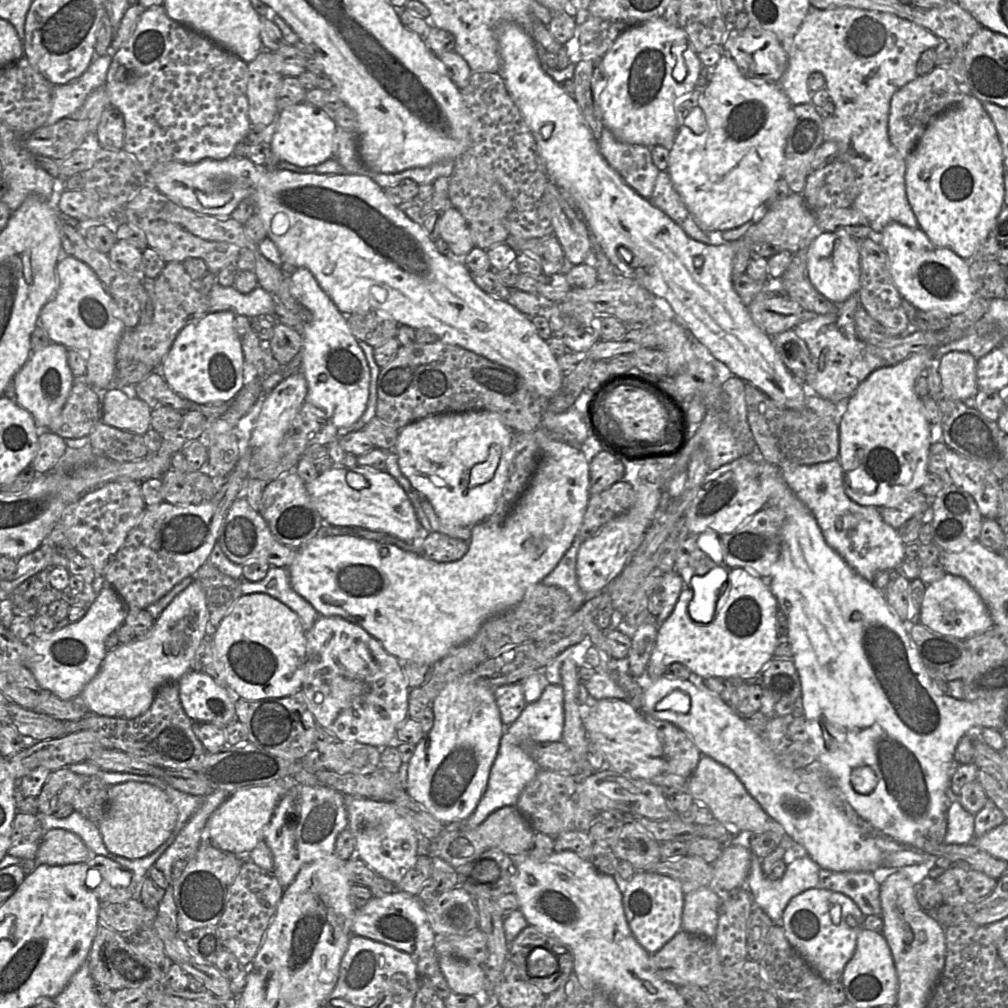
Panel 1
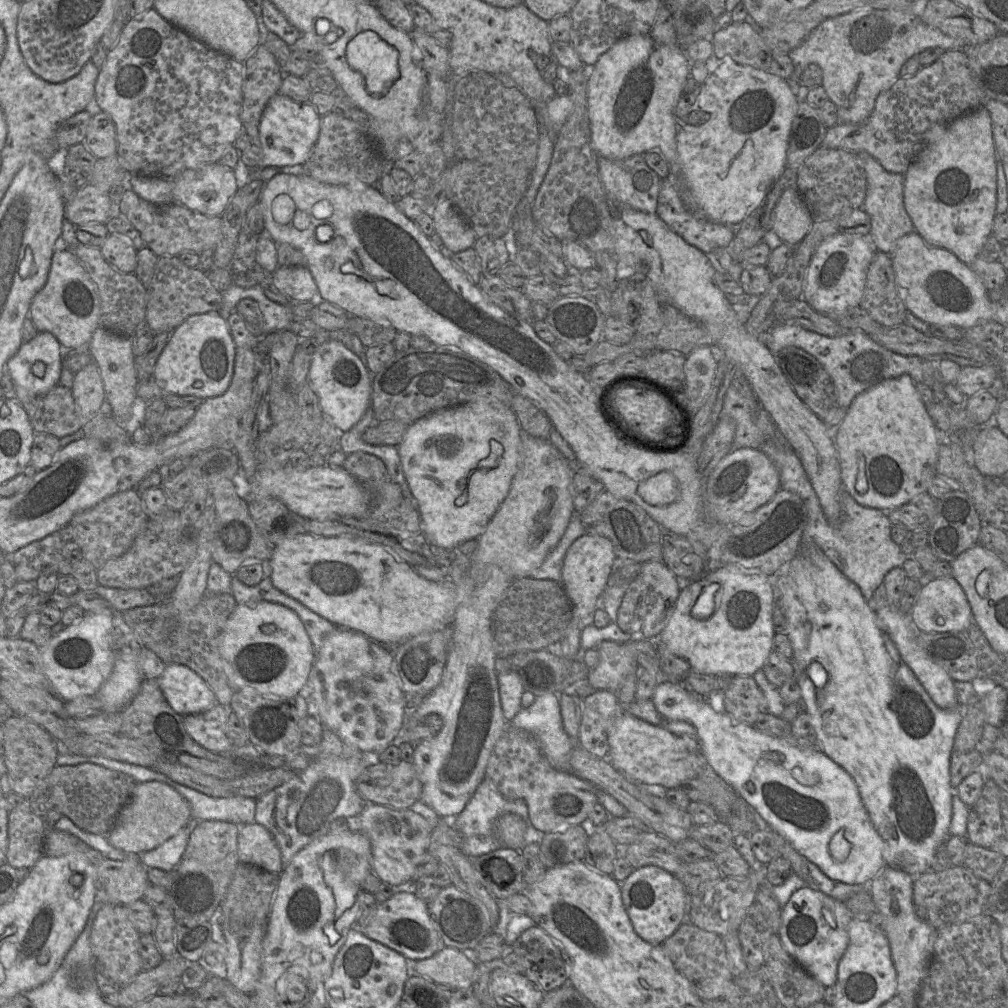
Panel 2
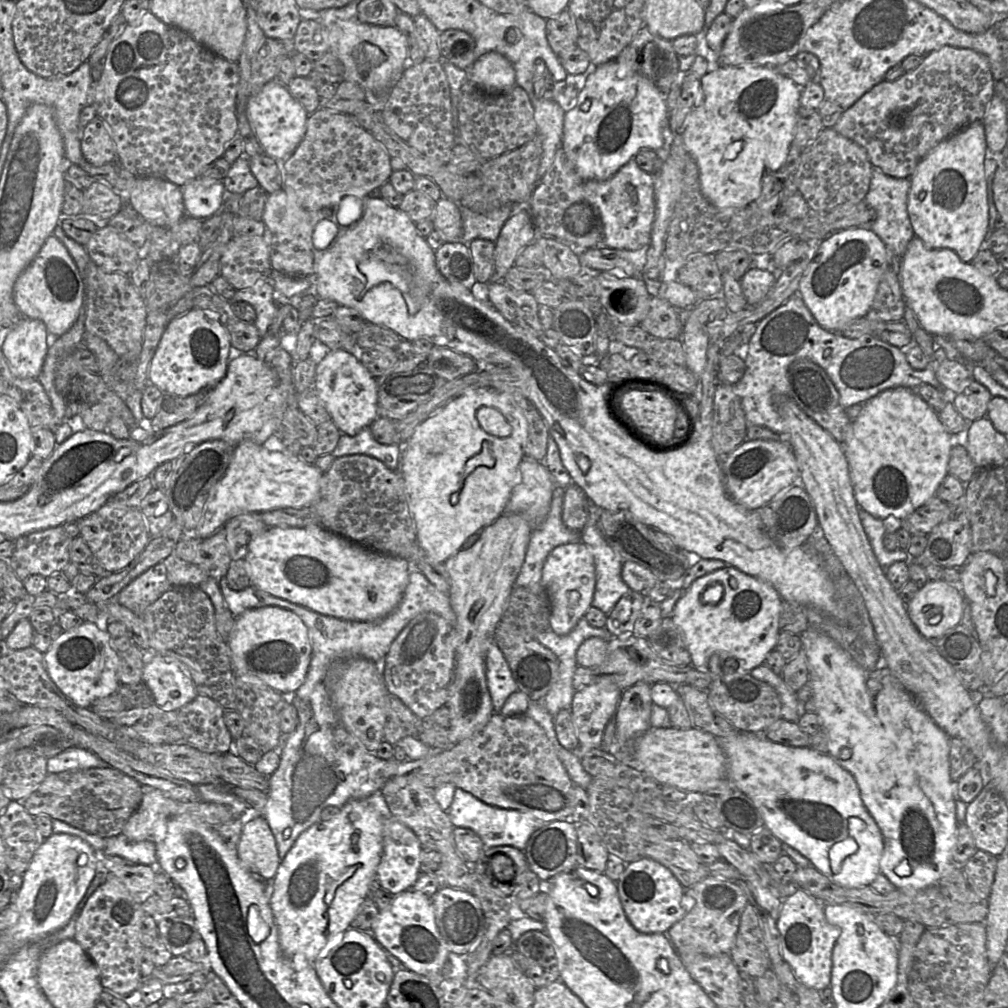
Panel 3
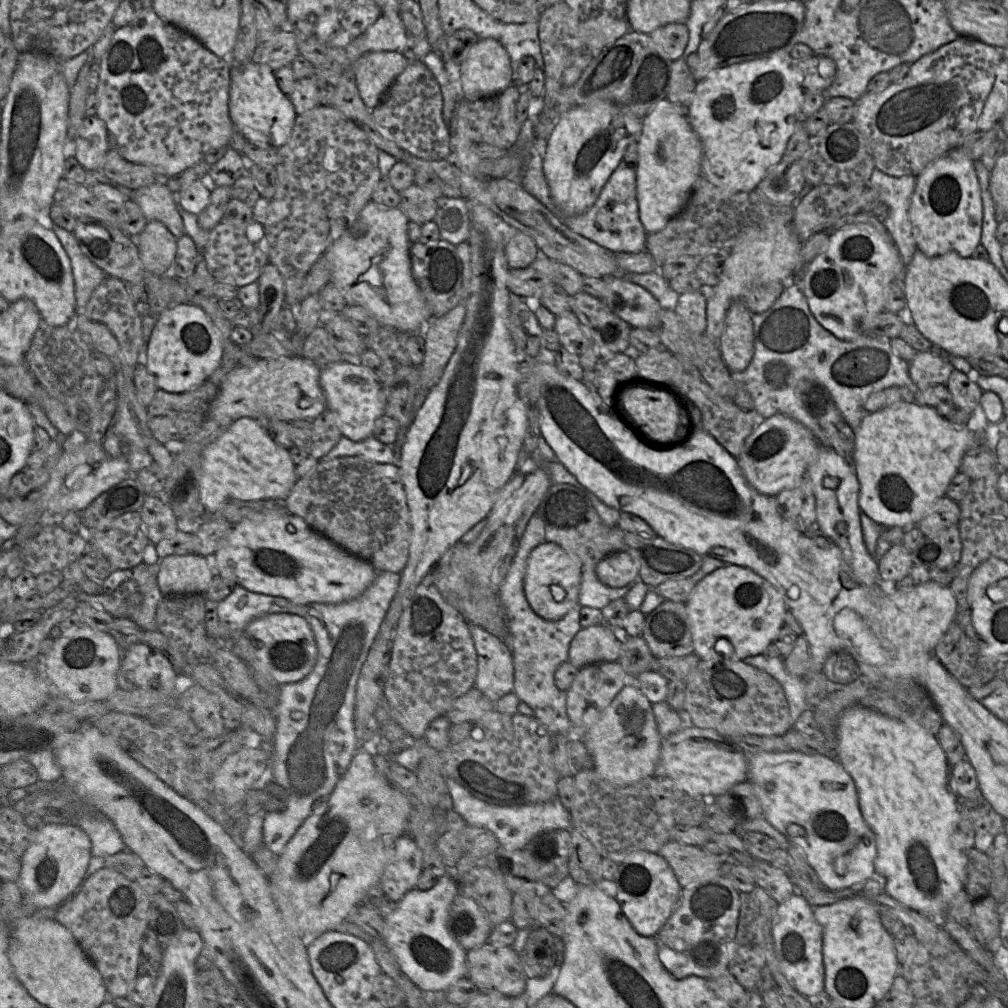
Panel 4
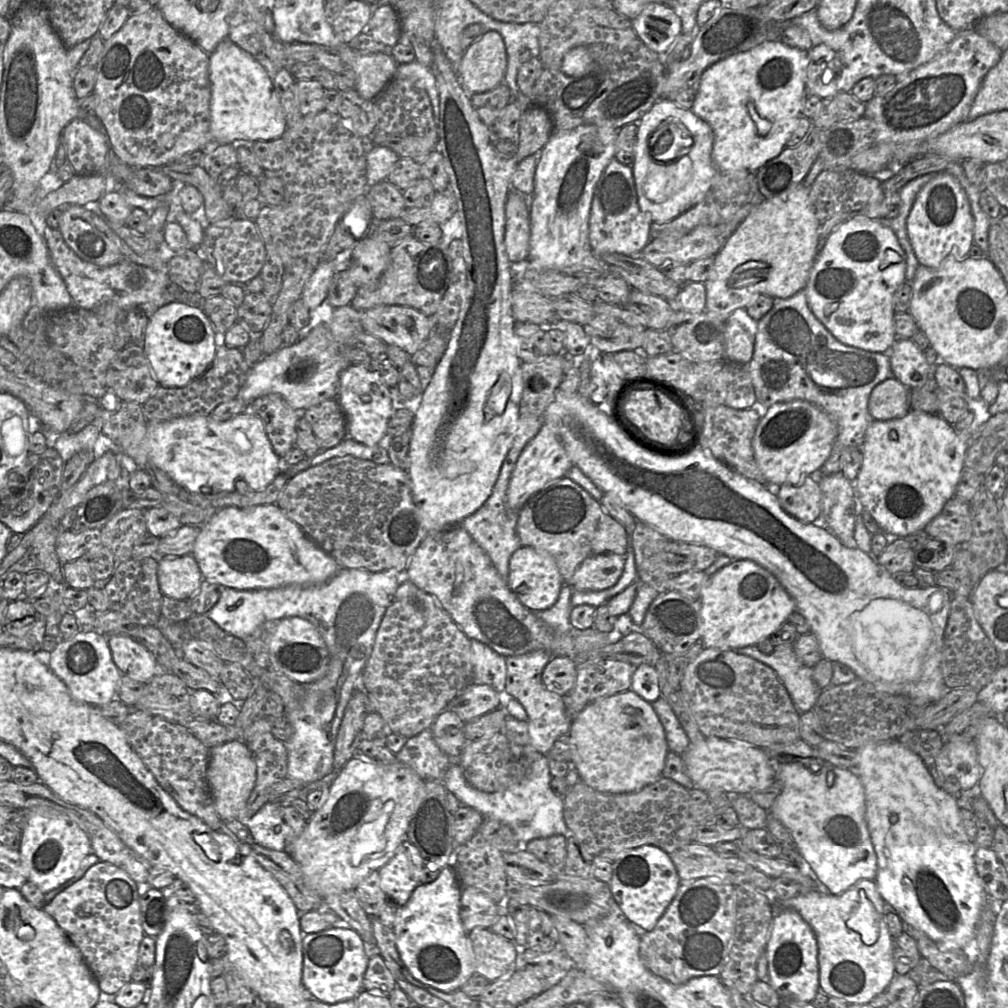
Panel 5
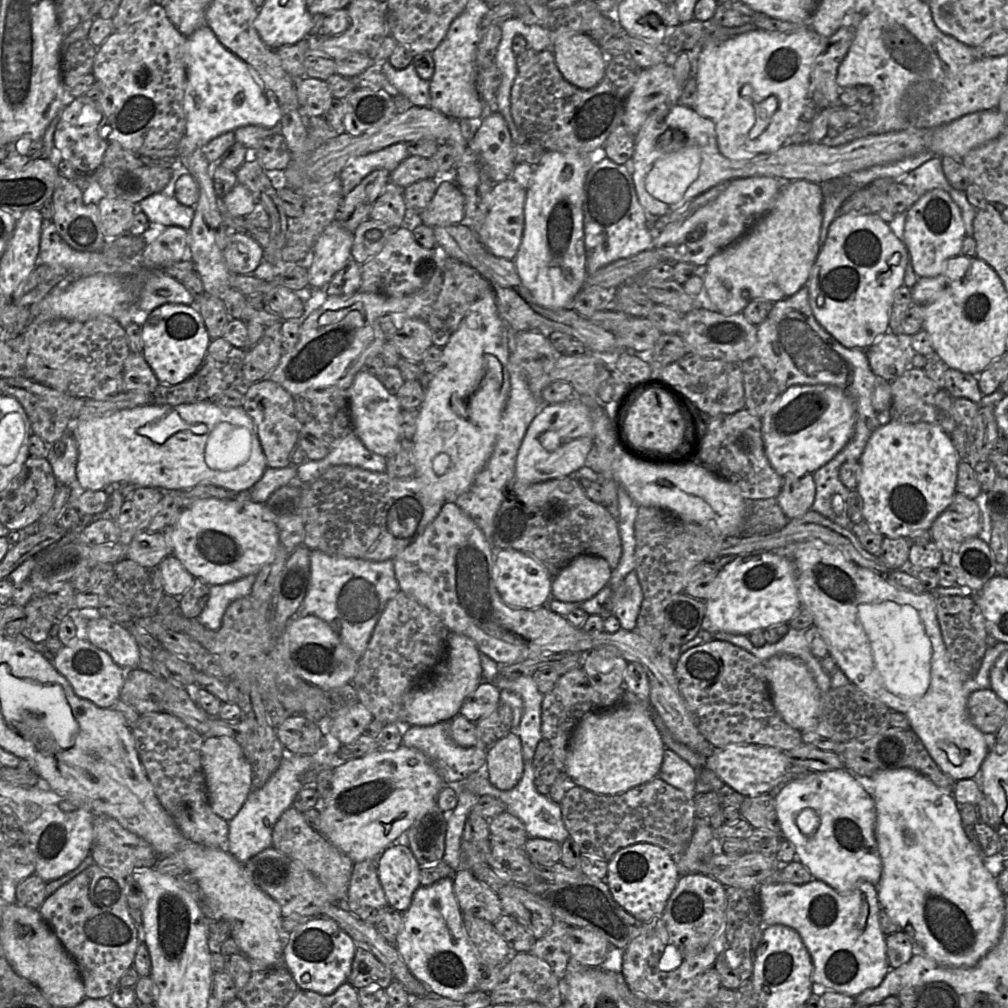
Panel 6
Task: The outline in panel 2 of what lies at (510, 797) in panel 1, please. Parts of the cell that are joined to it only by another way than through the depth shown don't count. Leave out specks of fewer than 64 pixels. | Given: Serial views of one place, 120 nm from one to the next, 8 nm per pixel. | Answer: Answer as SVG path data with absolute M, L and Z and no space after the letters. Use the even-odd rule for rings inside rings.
M554 692L540 695L529 707L521 707L513 720L508 722L537 740L552 767L572 773L570 758L577 743L563 728L559 700L559 695ZM485 777L461 813L451 819L464 836L487 836L503 847L495 832L496 820L504 813L514 813L528 822L528 808L521 799L505 797L496 784Z

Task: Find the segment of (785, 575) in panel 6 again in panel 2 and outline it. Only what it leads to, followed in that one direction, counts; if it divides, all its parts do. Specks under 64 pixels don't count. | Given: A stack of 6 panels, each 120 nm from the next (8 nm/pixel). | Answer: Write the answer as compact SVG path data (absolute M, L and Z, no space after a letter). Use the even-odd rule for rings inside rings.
M724 564L719 568L710 571L703 577L691 581L680 592L673 614L665 629L659 635L659 642L672 653L688 661L692 670L705 675L733 675L753 676L757 671L763 670L764 664L772 652L774 638L773 609L774 591L767 576L756 573L744 573L742 566L738 564ZM711 583L718 583L720 588L715 595L715 605L707 603L702 606L699 603L701 593L705 595L705 587ZM700 609L713 613L705 617L697 617Z

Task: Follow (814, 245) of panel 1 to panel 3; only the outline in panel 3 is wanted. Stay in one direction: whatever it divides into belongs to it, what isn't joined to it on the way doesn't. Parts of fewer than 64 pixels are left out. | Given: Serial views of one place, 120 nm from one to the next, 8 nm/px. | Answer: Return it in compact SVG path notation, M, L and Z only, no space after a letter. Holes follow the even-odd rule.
M856 227L836 231L820 243L800 281L798 295L821 327L839 332L848 323L868 314L880 280L889 268L890 253L871 229Z

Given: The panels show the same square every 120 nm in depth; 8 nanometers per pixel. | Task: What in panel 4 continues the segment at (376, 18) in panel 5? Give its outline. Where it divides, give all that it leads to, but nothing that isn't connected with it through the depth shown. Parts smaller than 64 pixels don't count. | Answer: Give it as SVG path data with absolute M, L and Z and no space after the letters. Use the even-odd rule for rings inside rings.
M381 14L360 37L363 37L362 55L378 51L398 51L401 53L407 32L400 16Z

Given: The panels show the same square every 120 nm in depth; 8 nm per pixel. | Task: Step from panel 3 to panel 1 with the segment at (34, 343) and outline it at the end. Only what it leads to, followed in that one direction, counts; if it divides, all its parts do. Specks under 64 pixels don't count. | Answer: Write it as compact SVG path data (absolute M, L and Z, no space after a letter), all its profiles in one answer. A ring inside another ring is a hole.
M50 342L46 347L32 352L13 377L16 403L32 414L38 433L40 430L45 430L60 414L74 384L74 376L68 367L66 352L67 349L63 345Z

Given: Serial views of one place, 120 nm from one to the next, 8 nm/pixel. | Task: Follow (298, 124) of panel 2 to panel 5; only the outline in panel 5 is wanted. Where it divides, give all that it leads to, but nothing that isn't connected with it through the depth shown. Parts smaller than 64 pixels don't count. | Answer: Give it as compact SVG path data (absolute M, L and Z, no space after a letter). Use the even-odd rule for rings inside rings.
M228 38L222 40L209 54L209 80L211 142L201 148L206 154L220 145L270 141L283 137L288 127L284 110L273 79L255 57Z

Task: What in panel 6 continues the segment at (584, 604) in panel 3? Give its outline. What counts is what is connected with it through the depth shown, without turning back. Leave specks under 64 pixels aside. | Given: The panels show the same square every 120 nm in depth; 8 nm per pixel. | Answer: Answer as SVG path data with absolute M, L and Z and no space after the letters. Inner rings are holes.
M513 549L495 550L494 583L502 600L514 608L541 608L552 599L552 578L548 571L535 558L521 551Z

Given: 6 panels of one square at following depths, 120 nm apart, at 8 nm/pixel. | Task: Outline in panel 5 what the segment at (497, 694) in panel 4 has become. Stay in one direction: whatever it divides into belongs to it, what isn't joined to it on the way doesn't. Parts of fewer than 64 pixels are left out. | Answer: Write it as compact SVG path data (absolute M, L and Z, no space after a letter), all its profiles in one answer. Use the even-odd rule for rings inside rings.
M477 640L470 642L472 682L489 685L502 694L506 684L506 658Z

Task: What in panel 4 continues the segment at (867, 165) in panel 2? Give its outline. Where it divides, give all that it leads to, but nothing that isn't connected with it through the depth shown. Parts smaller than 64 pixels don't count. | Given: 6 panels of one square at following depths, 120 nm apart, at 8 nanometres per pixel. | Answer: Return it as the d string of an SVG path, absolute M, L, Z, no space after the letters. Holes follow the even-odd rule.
M875 168L869 184L878 191L880 201L889 207L889 215L881 223L892 237L902 263L906 267L917 249L909 220L909 208L916 185L916 176L893 177Z

